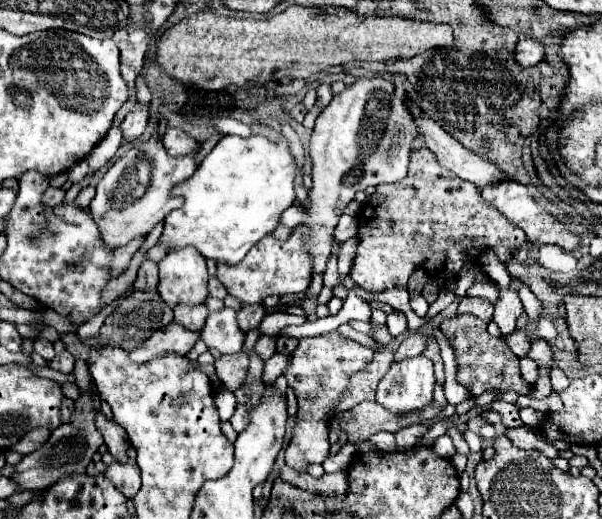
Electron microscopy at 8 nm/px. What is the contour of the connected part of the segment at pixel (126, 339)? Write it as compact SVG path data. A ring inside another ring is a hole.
M149 290L149 292L133 292L129 298L125 298L125 302L121 302L115 312L111 312L105 320L105 324L101 326L99 334L93 336L93 338L87 338L87 340L79 340L75 333L66 334L61 338L65 346L73 352L77 348L77 354L87 364L89 364L89 352L91 350L97 350L97 348L103 348L103 346L117 346L117 348L123 348L125 352L131 352L133 348L137 348L143 340L147 340L147 336L151 336L155 330L167 326L173 322L173 310L167 308L167 304L163 304L163 300L159 300L157 292L155 290Z

